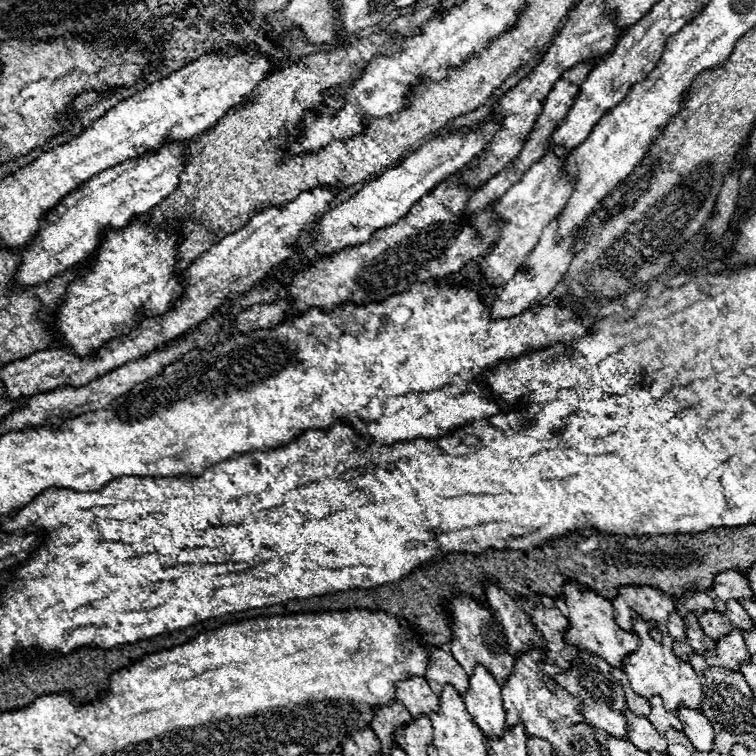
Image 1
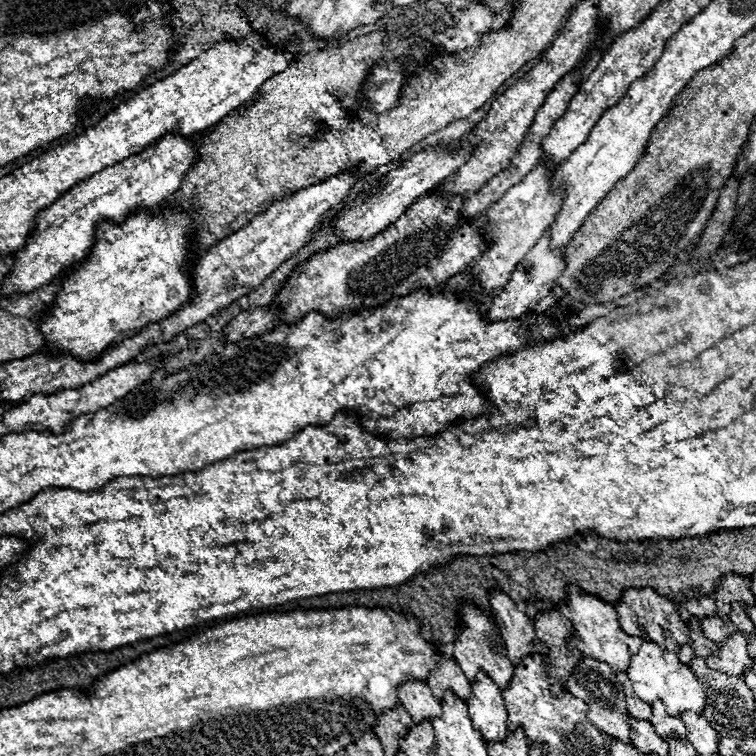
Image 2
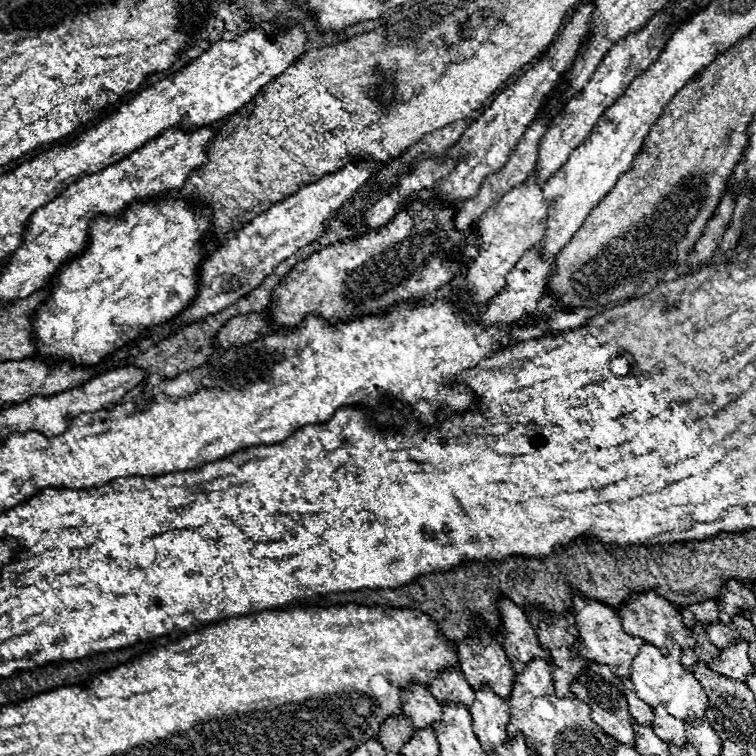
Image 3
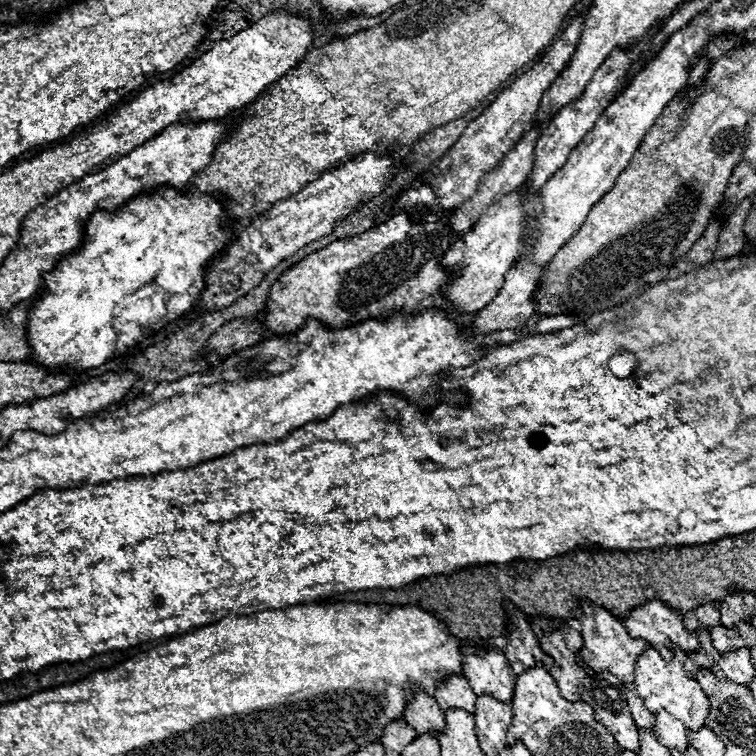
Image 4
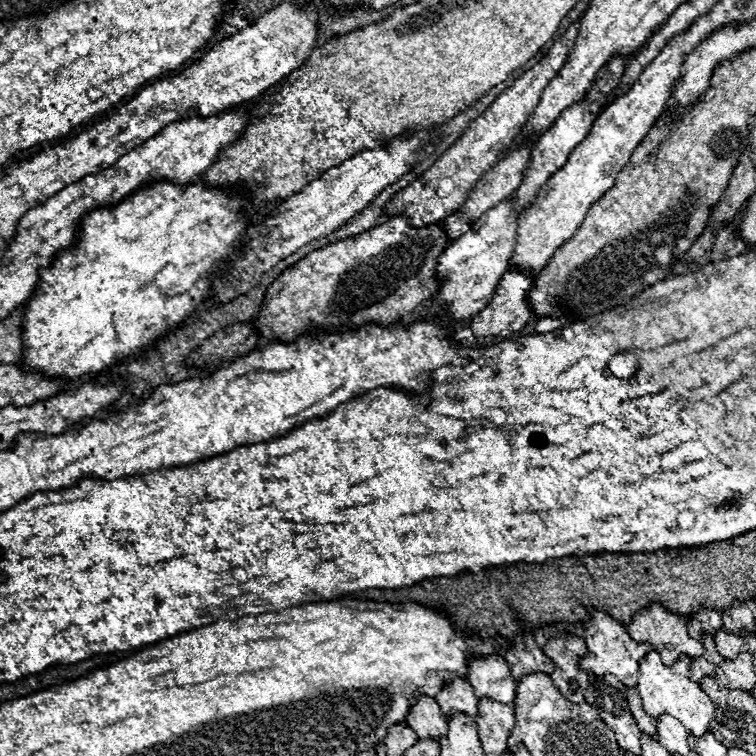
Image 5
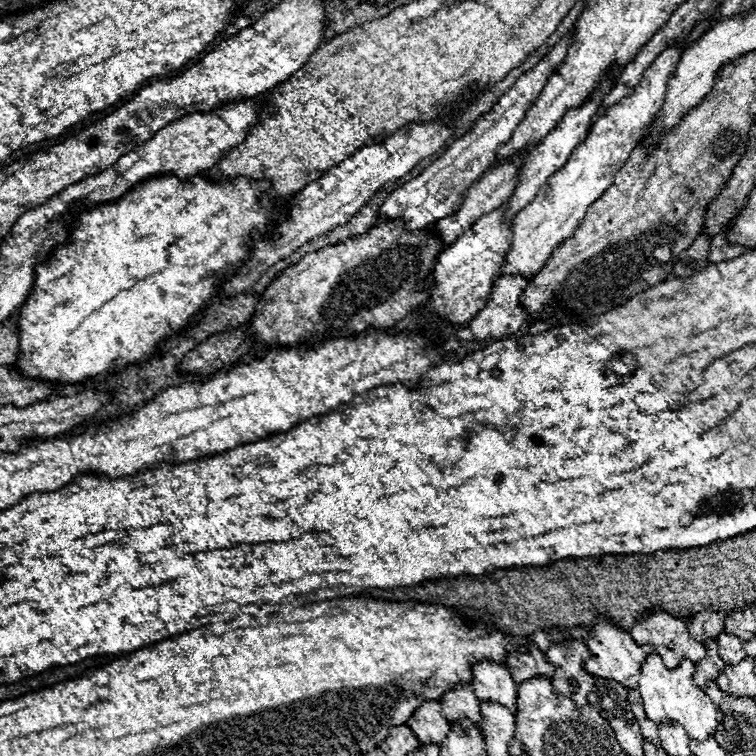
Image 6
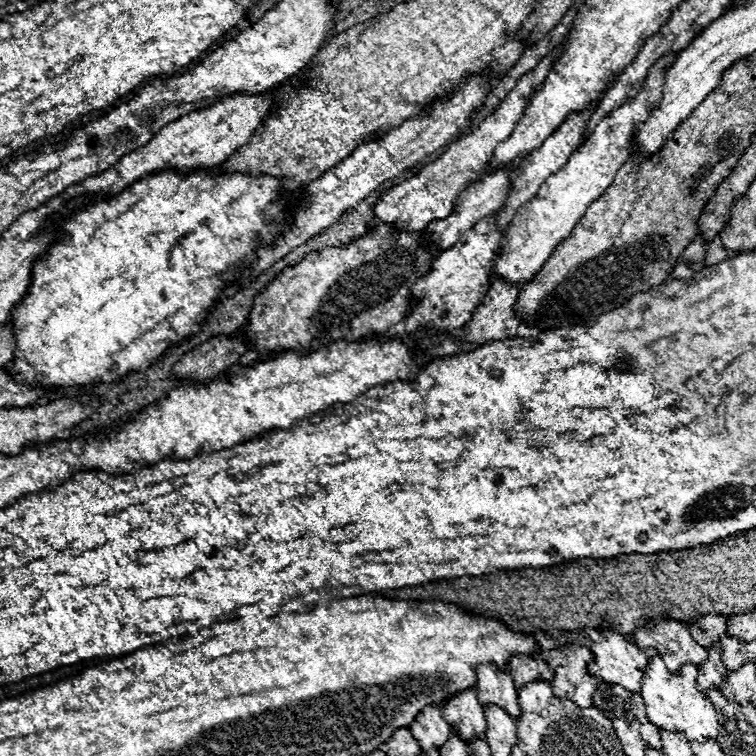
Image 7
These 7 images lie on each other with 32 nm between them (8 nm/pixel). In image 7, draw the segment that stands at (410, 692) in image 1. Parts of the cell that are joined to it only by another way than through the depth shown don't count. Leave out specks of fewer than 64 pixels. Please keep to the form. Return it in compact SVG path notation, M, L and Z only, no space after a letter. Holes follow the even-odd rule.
M430 706L422 710L422 714L414 724L410 724L410 732L418 740L420 750L426 754L432 748L440 750L444 746L444 742L452 734L452 726L442 718L438 706Z

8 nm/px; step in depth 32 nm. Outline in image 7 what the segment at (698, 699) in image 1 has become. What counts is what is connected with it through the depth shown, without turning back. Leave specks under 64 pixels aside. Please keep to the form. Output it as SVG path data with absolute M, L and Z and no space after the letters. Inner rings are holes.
M660 656L650 660L650 668L646 668L646 680L642 680L642 698L646 702L646 714L652 724L660 730L668 732L682 732L688 742L706 742L718 736L720 722L716 718L716 710L708 696L704 696L698 686L698 668L684 666L680 674L672 674Z

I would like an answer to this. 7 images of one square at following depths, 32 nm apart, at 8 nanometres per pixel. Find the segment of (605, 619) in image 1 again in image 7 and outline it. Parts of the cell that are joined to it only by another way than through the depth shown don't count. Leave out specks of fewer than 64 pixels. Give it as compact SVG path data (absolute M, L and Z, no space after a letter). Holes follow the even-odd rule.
M600 628L600 632L606 640L592 642L594 660L588 664L588 670L610 684L640 694L646 666L658 652L654 648L646 648L644 652L638 646L628 644L622 634L610 628Z

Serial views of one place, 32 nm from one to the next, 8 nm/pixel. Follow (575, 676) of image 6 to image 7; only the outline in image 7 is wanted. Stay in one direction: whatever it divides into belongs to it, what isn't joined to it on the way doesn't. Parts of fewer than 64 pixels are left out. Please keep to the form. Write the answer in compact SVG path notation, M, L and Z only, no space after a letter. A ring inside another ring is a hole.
M564 646L552 650L546 662L554 670L552 690L562 700L572 700L582 708L592 706L592 694L598 690L600 680L588 672L592 652L584 646Z

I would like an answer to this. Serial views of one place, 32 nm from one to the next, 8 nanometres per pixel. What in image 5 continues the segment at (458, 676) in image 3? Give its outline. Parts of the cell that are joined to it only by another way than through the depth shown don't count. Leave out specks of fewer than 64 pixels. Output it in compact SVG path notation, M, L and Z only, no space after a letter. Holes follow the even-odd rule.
M454 680L450 686L446 686L436 696L436 702L440 704L444 716L462 714L462 712L466 712L466 716L470 716L474 720L478 716L478 698L476 698L472 686L464 680Z

